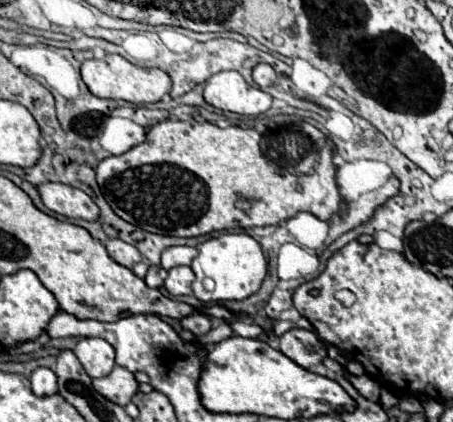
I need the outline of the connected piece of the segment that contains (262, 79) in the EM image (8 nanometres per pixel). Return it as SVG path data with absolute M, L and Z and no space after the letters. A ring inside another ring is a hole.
M259 63L257 67L253 67L253 81L259 85L259 87L267 87L267 85L273 85L277 79L275 75L275 69L267 63Z

